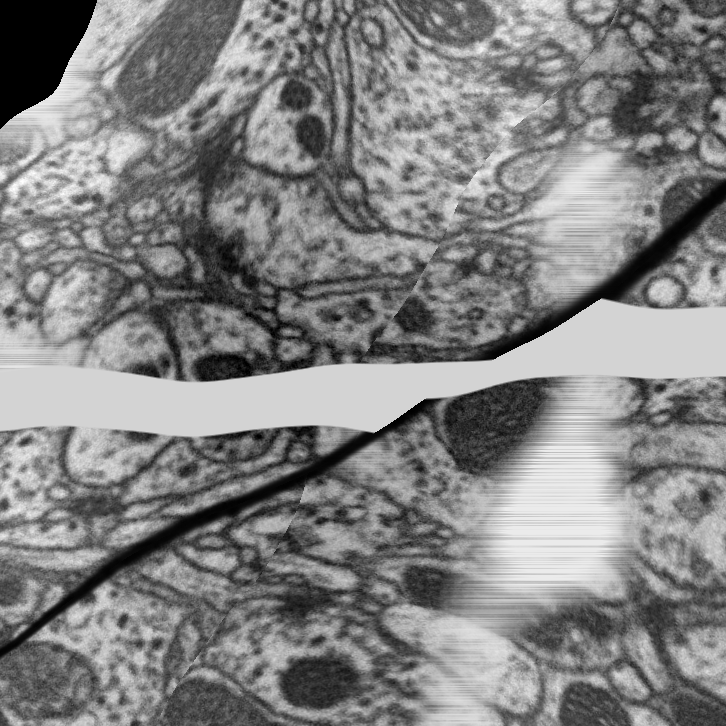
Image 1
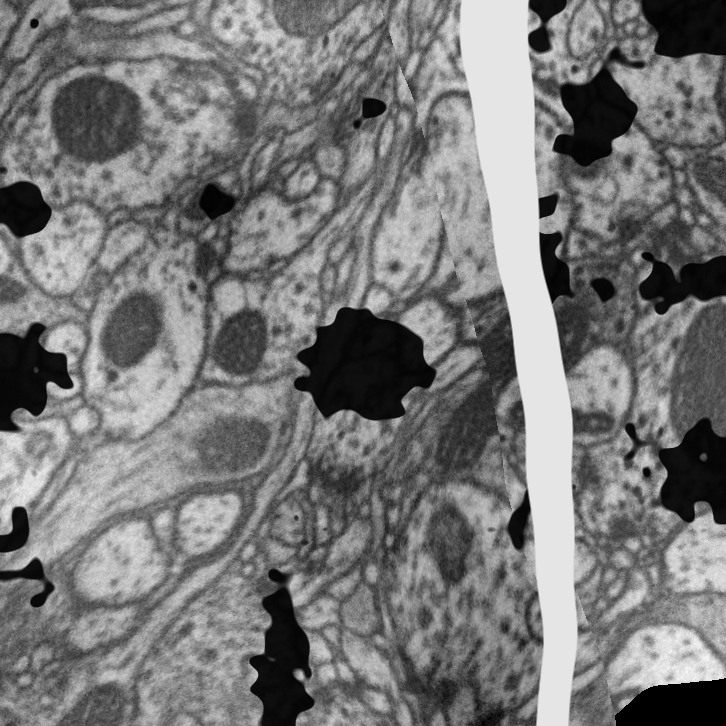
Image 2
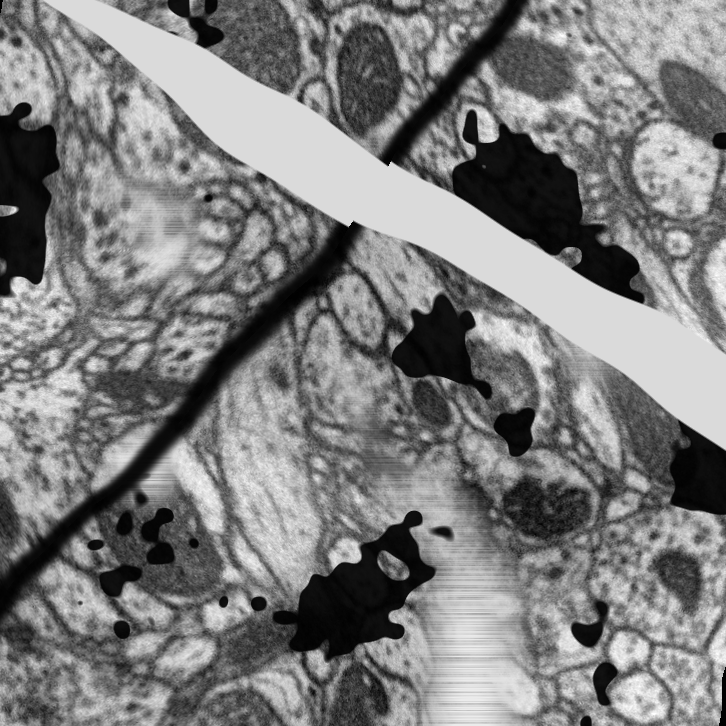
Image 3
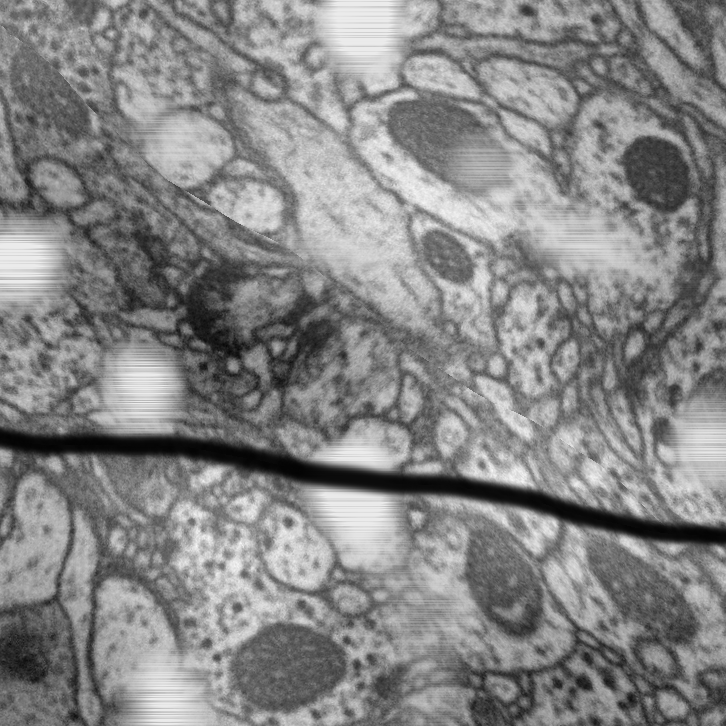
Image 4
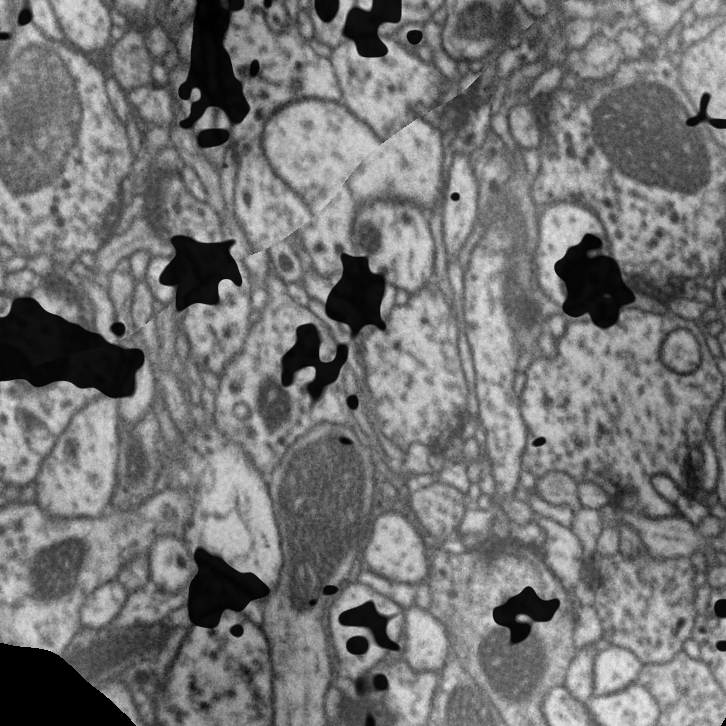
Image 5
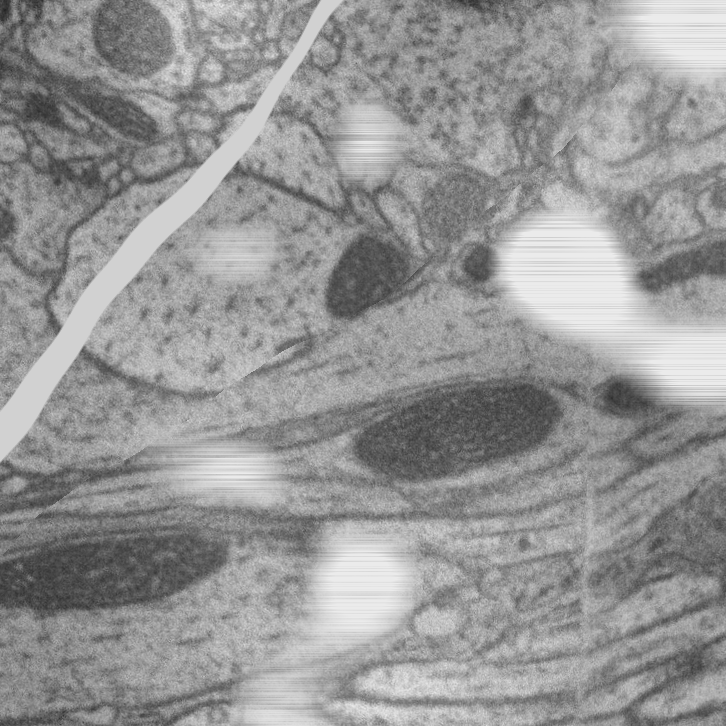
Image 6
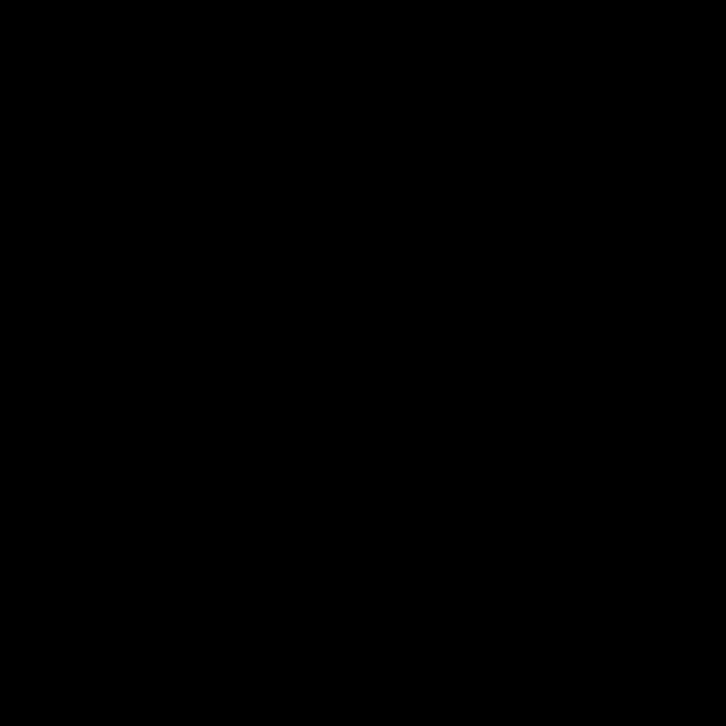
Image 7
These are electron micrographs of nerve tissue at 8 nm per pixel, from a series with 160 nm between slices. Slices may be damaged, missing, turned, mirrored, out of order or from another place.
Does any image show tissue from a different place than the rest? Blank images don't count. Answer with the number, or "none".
6

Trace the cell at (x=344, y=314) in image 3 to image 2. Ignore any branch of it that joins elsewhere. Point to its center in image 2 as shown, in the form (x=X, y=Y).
(x=428, y=329)

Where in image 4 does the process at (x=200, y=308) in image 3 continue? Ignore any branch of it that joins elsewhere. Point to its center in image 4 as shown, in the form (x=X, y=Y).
(x=499, y=395)

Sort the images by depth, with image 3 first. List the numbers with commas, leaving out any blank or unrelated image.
3, 4, 2, 5, 1

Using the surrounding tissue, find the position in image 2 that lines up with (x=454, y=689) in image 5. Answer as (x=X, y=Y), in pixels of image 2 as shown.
(x=111, y=678)

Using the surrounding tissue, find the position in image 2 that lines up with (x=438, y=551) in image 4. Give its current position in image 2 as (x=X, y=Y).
(x=590, y=218)

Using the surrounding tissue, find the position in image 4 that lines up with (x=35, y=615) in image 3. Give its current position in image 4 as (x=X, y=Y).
(x=551, y=63)

